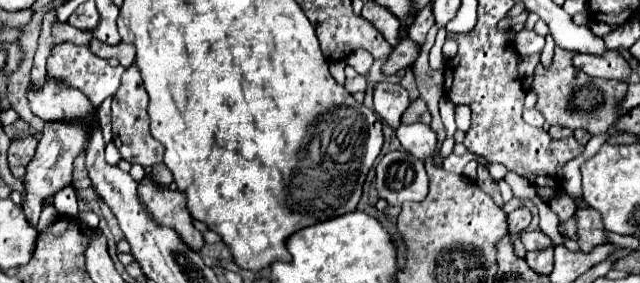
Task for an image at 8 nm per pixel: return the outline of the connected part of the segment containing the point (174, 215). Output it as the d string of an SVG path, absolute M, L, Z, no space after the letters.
M150 177L140 181L140 199L146 203L150 215L158 223L166 223L168 227L174 227L190 247L198 247L198 251L204 245L202 233L192 227L192 217L186 209L186 197L180 191L172 191L168 187L154 187L150 183Z

